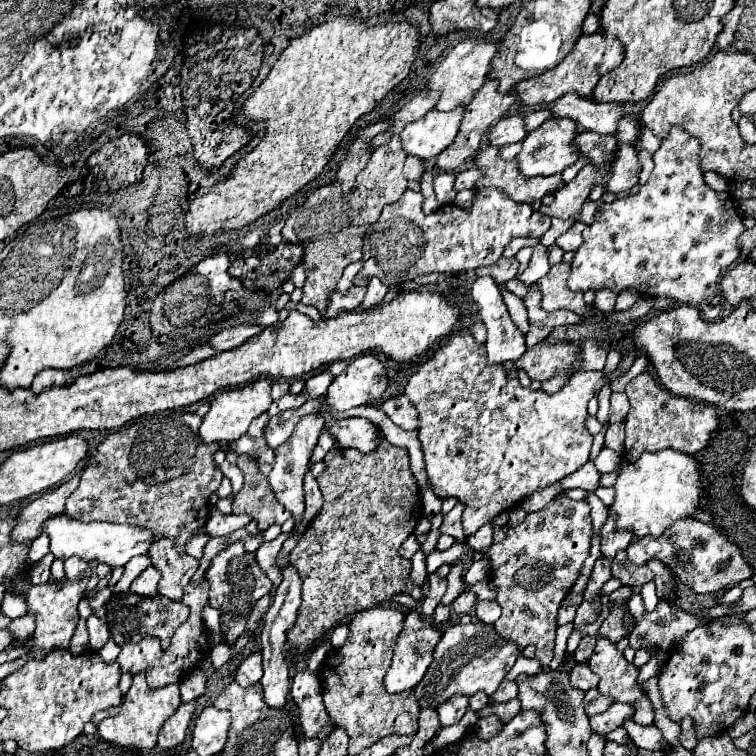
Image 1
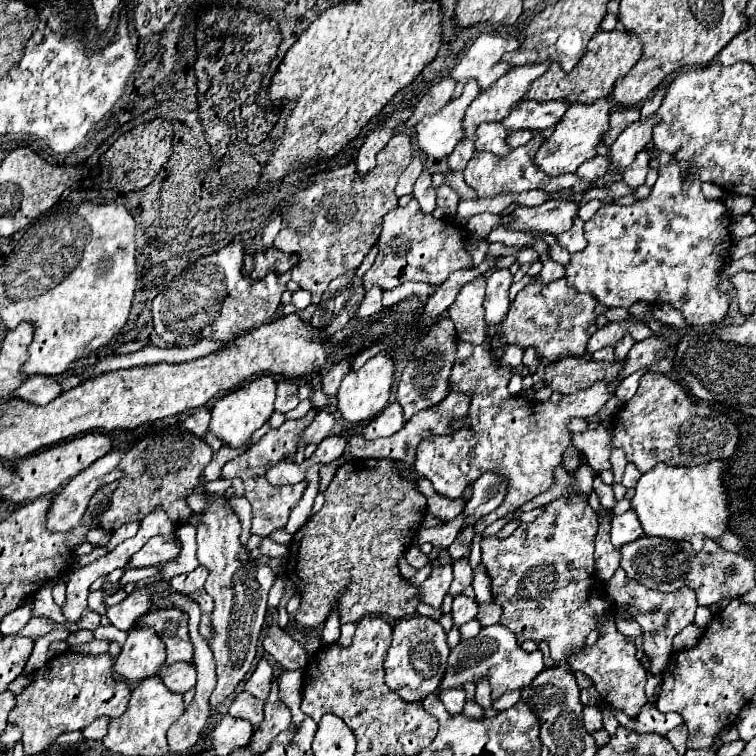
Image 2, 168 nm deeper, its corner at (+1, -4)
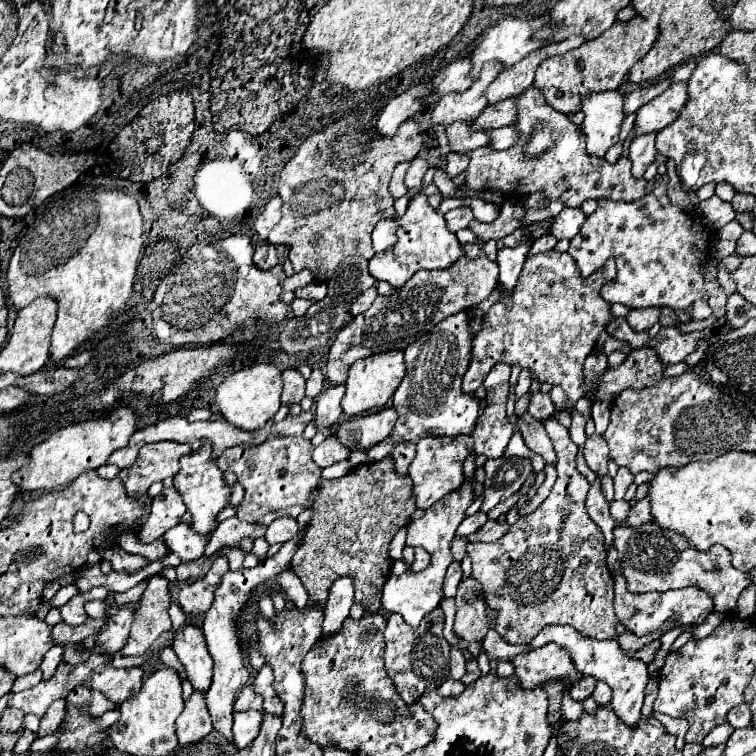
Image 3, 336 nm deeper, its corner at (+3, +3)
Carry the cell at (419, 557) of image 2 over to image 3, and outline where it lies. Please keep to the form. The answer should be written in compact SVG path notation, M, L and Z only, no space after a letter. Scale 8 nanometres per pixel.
M416 548L414 552L416 552L416 560L412 564L412 572L420 572L430 564L430 554L424 548Z

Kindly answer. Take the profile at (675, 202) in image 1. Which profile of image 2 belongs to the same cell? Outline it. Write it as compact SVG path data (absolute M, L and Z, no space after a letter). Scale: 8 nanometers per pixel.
M672 157L668 165L658 167L658 179L648 197L626 207L606 203L590 221L586 221L584 231L588 247L570 257L570 263L566 265L566 281L578 293L594 295L606 307L628 309L636 301L670 303L682 311L690 325L720 323L730 307L730 297L718 291L720 273L728 263L730 247L734 245L730 223L732 219L722 201L704 199L700 179L696 179L696 169L692 169L690 163L680 163Z

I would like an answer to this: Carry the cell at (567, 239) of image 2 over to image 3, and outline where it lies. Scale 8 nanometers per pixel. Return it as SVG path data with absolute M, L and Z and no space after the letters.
M564 208L552 220L550 234L554 234L558 240L562 240L562 238L572 240L580 232L580 226L582 226L584 220L586 220L586 214L580 208Z

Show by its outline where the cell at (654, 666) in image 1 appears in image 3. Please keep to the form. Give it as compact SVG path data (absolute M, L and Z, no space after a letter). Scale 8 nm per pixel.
M624 576L616 578L614 584L614 610L618 620L636 636L646 636L652 632L658 632L664 622L668 622L668 618L672 614L680 616L680 622L688 622L688 618L696 618L696 624L702 624L708 614L714 612L714 602L710 602L710 596L706 596L706 592L698 590L698 588L682 588L682 590L670 590L670 592L650 592L650 594L632 594L626 590L626 580Z

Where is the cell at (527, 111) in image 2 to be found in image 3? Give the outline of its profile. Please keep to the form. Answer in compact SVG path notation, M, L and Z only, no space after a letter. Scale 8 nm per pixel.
M508 98L498 104L490 104L474 122L472 122L472 132L474 130L492 130L492 128L504 128L516 124L516 100Z

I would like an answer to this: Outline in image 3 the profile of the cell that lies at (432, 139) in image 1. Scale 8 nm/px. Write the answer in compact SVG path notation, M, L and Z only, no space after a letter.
M490 62L484 64L478 80L464 92L442 96L432 108L432 124L448 126L452 122L472 122L480 116L480 112L488 106L486 88L496 80L496 76L504 70L502 64Z

